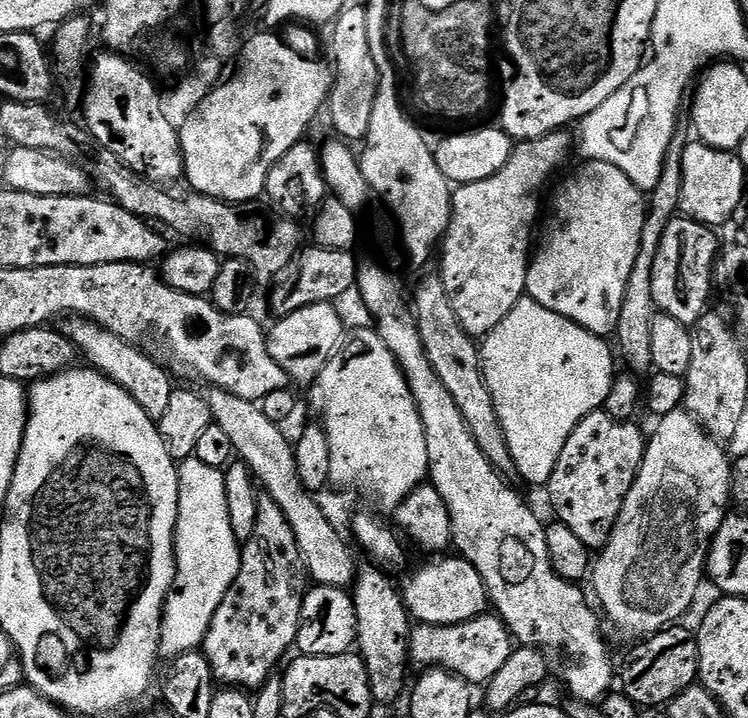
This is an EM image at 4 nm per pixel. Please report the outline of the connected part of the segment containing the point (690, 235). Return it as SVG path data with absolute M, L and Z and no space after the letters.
M677 218L666 226L654 258L654 302L659 311L689 326L695 326L709 311L708 295L712 292L714 265L718 260L716 235L708 225L687 218Z

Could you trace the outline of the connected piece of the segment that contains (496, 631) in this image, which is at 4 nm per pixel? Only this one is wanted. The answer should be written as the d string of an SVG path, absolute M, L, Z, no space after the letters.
M496 614L475 616L461 624L420 624L413 627L410 660L420 670L445 668L456 676L461 676L469 685L487 685L488 681L506 666L506 658L514 650L514 637Z

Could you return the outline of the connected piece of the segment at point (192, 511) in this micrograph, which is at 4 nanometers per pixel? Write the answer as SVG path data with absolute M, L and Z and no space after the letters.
M194 458L179 461L178 471L180 473L180 485L178 486L178 518L176 519L176 577L172 583L172 593L168 595L168 601L164 604L164 621L160 627L160 654L164 658L181 656L184 652L195 652L203 645L206 630L210 630L210 622L214 618L214 612L218 610L218 606L222 606L222 598L226 598L234 578L238 578L240 553L242 551L241 541L234 538L234 526L230 526L230 510L226 506L224 472L214 466L206 466L206 462L198 462Z

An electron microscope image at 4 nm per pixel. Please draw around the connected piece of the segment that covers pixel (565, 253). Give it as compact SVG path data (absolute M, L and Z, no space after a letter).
M597 160L581 165L573 176L561 182L560 189L552 196L544 244L535 245L528 261L526 295L546 306L546 310L570 318L596 336L608 338L615 333L618 314L622 314L622 294L626 294L626 282L630 278L630 270L634 270L634 258L638 258L645 209L642 200L639 200L641 197L637 195L637 188L630 178L626 178L626 174Z

